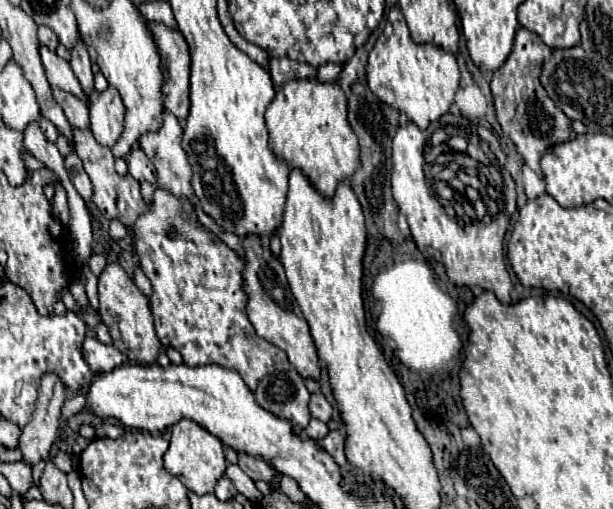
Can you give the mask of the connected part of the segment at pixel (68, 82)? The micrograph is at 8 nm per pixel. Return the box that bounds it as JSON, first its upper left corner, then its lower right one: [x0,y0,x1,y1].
[40,46,90,102]

